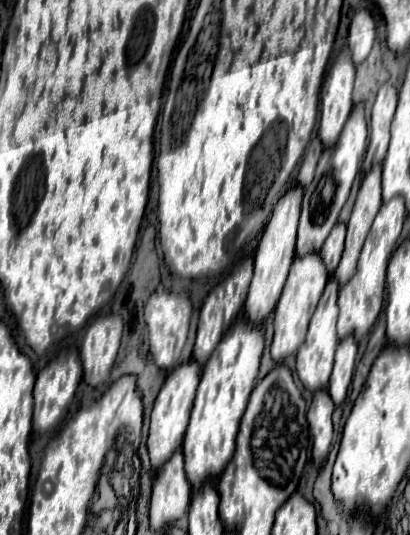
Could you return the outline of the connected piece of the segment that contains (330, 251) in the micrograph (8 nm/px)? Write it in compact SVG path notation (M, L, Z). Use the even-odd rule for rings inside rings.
M336 224L332 228L332 232L328 234L322 250L320 250L320 256L326 264L326 270L332 274L340 262L340 256L342 256L342 250L344 250L344 238L346 238L346 226L344 224Z

